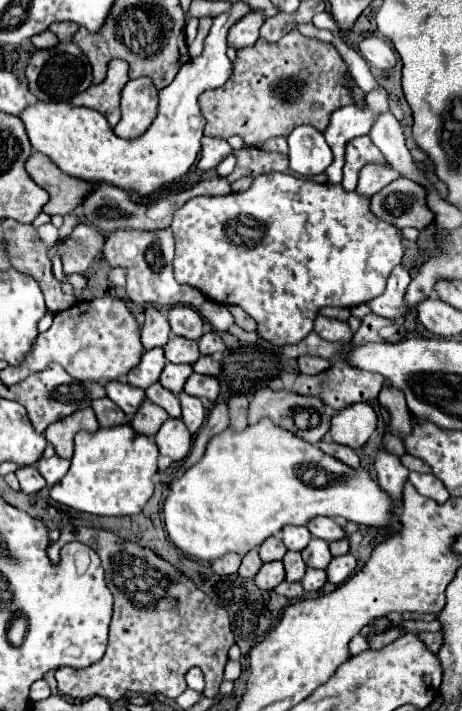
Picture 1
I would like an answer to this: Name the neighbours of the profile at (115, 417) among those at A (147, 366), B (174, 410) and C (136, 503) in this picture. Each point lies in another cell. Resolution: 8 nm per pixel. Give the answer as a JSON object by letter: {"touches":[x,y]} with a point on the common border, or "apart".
{"A":"apart","B":"apart","C":{"touches":[114,425]}}

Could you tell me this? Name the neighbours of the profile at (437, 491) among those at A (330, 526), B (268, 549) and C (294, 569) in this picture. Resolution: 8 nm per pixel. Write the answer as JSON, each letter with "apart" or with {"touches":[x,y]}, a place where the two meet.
{"A":"apart","B":"apart","C":"apart"}

